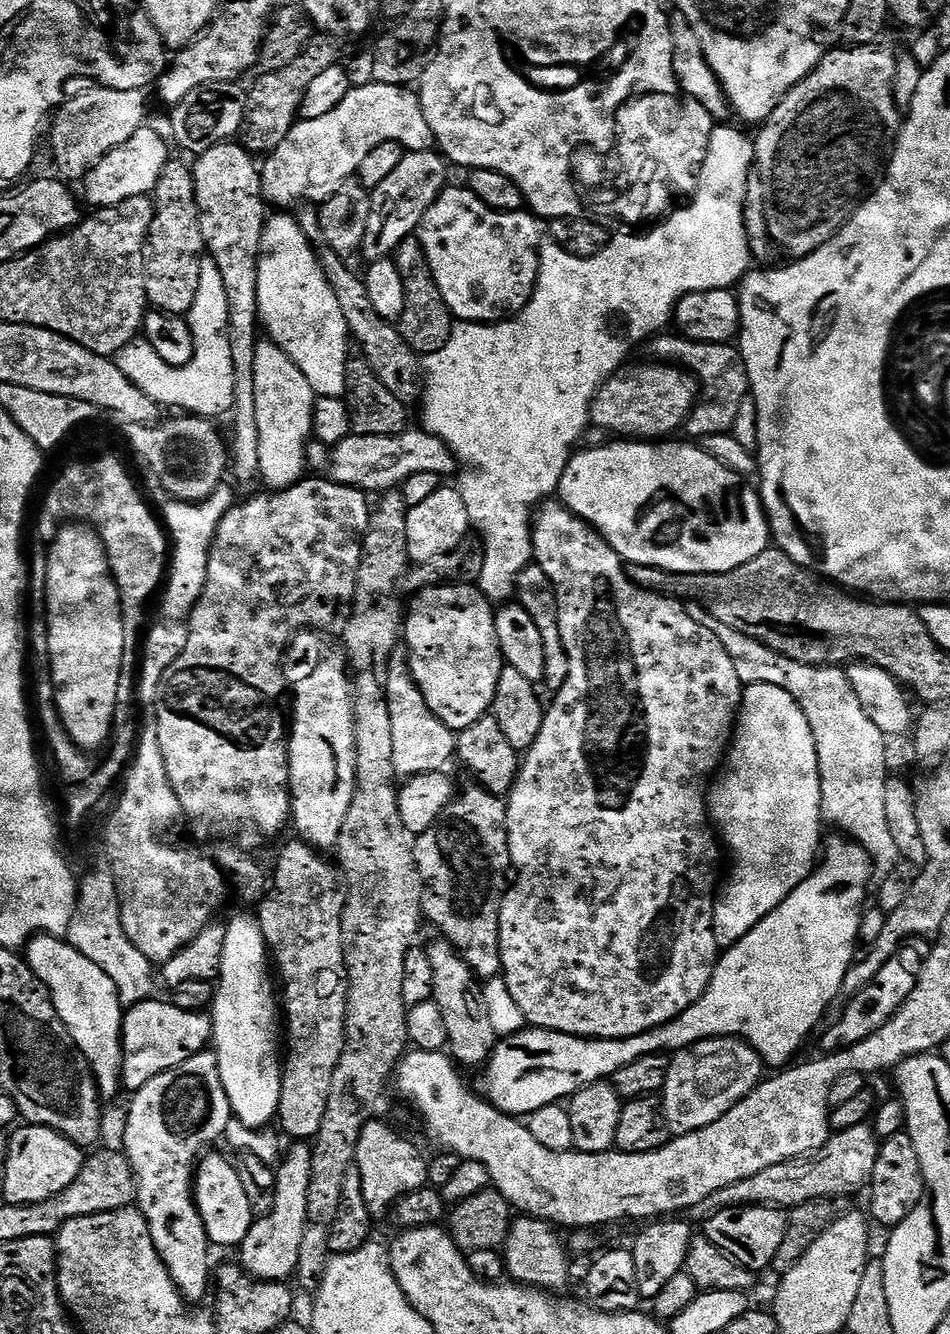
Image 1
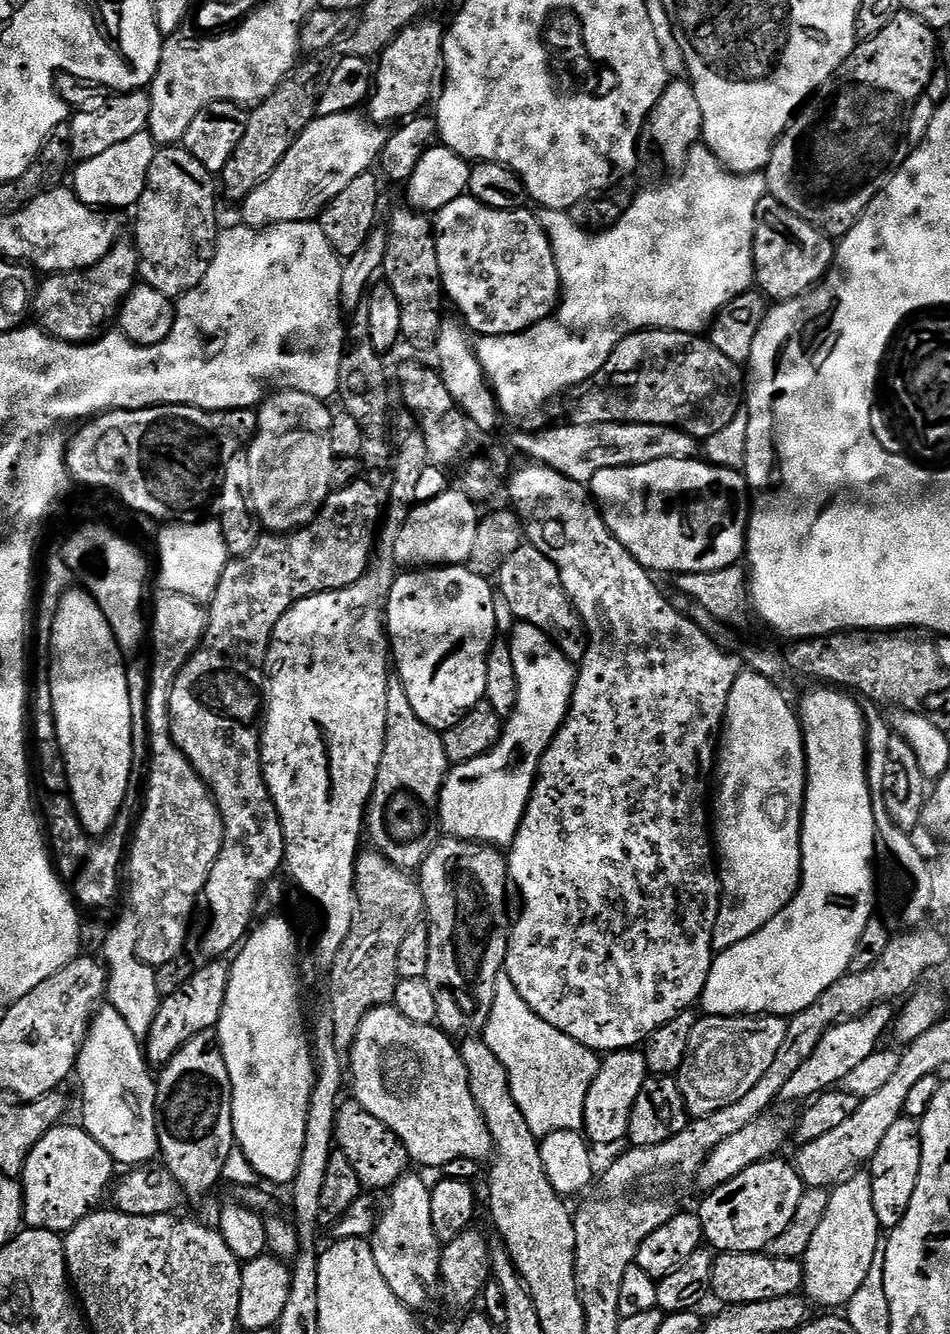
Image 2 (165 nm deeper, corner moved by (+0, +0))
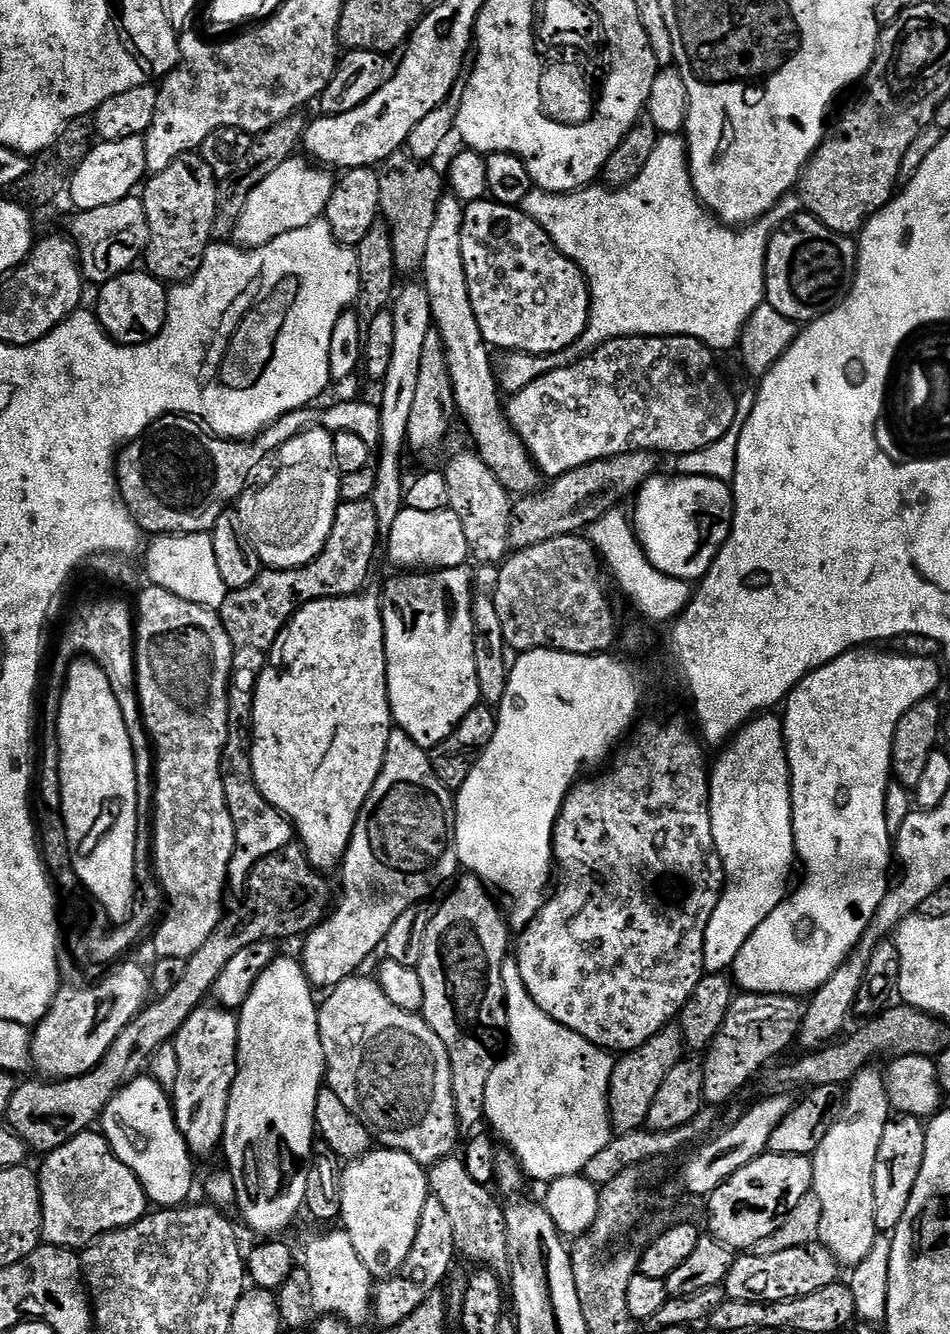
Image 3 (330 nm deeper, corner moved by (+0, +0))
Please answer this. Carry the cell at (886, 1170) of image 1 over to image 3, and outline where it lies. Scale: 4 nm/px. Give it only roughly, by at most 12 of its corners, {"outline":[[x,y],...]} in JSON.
{"outline":[[892,1114],[874,1162],[877,1233],[896,1231],[926,1158],[926,1124]]}

